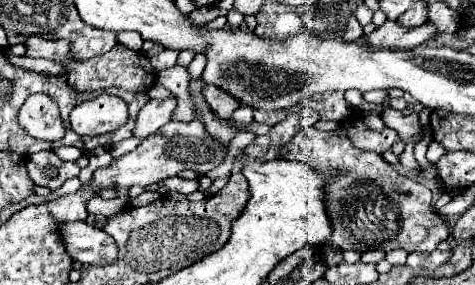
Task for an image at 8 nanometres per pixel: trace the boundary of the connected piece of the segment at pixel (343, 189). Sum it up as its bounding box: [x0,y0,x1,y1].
[279,127,449,253]

